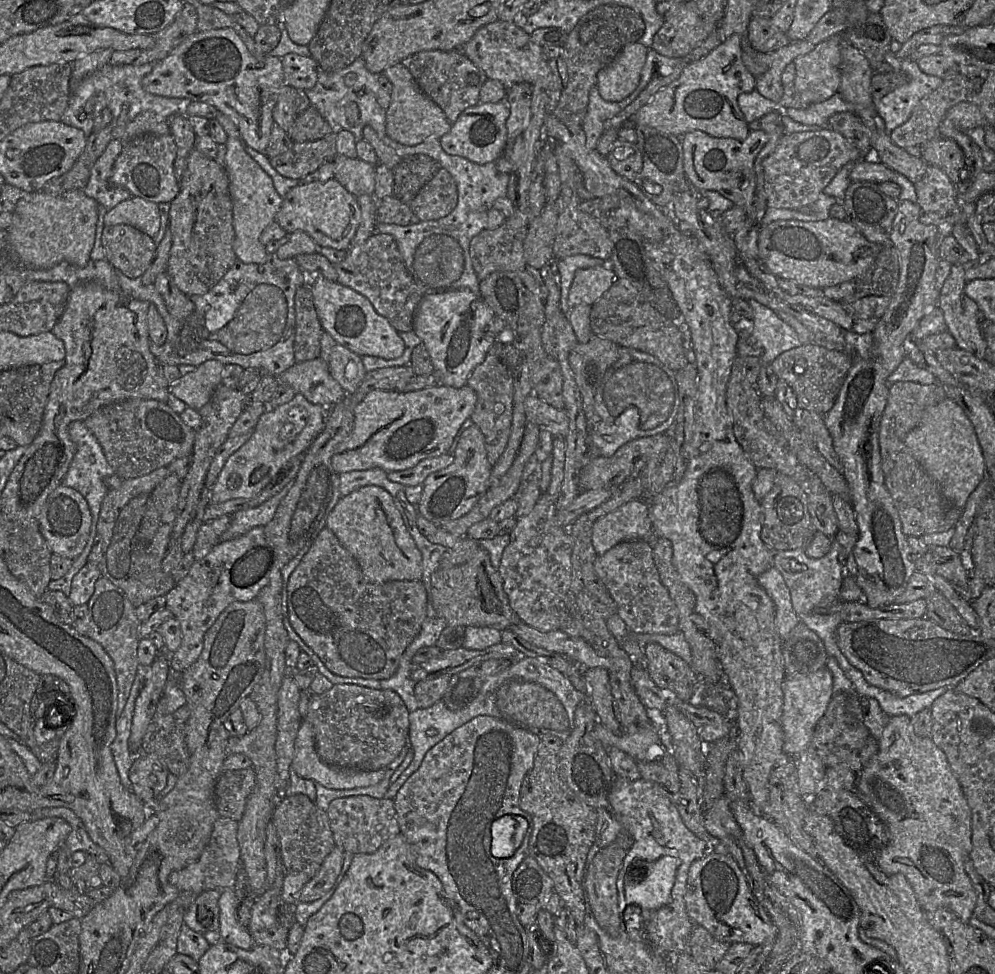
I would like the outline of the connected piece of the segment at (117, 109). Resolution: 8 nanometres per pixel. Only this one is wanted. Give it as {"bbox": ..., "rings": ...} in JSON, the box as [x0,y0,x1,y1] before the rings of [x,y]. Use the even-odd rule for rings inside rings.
{"bbox":[61,62,191,140],"rings":[[[157,62],[146,63],[140,66],[134,65],[104,65],[95,72],[85,77],[78,87],[70,93],[68,106],[61,118],[61,122],[80,129],[86,138],[93,132],[94,119],[104,108],[108,108],[112,114],[111,131],[112,138],[119,140],[123,137],[126,125],[139,113],[150,111],[167,120],[173,114],[186,115],[186,110],[191,100],[185,98],[169,98],[158,96],[145,91],[142,87],[142,79],[149,74]],[[92,97],[96,97],[95,107],[92,113],[85,113],[84,106]]]}

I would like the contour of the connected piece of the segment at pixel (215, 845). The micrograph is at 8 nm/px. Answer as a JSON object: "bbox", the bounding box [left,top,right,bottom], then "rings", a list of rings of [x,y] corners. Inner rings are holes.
{"bbox":[168,817,241,896],"rings":[[[219,817],[214,823],[210,840],[201,856],[194,863],[169,874],[168,881],[182,893],[195,896],[208,890],[223,890],[234,887],[241,868],[240,847],[238,844],[238,822],[226,817]]]}

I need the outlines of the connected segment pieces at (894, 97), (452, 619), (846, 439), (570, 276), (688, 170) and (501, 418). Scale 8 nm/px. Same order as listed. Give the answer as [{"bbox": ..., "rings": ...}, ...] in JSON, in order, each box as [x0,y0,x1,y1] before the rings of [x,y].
[{"bbox":[874,58,943,133],"rings":[[[911,58],[901,60],[900,69],[908,76],[908,83],[883,98],[874,99],[875,108],[889,133],[908,121],[920,100],[943,83],[943,79],[921,71]]]},{"bbox":[431,537,521,630],"rings":[[[463,537],[456,546],[447,549],[441,555],[438,567],[431,574],[431,590],[433,608],[439,617],[446,620],[447,625],[492,627],[504,630],[521,622],[510,606],[503,590],[502,579],[498,570],[491,565],[488,552],[478,544],[478,541],[469,537]]]},{"bbox":[824,201,941,608],"rings":[[[899,201],[890,235],[890,243],[899,255],[898,286],[872,332],[872,355],[868,359],[854,360],[834,406],[824,415],[825,425],[843,465],[842,475],[849,485],[850,502],[859,527],[852,550],[858,565],[855,579],[864,593],[863,601],[874,608],[895,603],[916,570],[914,555],[903,532],[899,513],[885,484],[879,431],[891,386],[887,379],[906,357],[905,338],[912,334],[925,315],[938,306],[941,294],[936,279],[941,260],[936,249],[939,227],[921,223],[919,218],[922,213],[917,202]]]},{"bbox":[557,254,609,315],"rings":[[[584,254],[567,256],[557,260],[557,268],[560,273],[560,307],[568,315],[570,306],[568,304],[568,295],[573,282],[575,273],[582,268],[607,265],[609,260],[592,257]]]},{"bbox":[681,130,769,212],"rings":[[[750,130],[744,139],[717,138],[702,131],[688,132],[681,137],[683,166],[688,181],[699,191],[717,191],[746,212],[752,211],[756,188],[754,160],[769,141],[762,130]]]},{"bbox":[467,342,514,467],"rings":[[[495,342],[485,359],[470,374],[467,385],[477,396],[470,418],[484,436],[487,460],[493,467],[504,452],[511,433],[513,419],[514,380],[512,371],[500,359],[500,343]]]}]

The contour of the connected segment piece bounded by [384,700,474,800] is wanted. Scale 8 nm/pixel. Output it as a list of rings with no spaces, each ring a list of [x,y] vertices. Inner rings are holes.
[[[441,700],[428,708],[418,708],[409,712],[409,741],[414,758],[398,779],[390,785],[384,798],[393,800],[406,780],[418,770],[427,751],[436,742],[443,740],[449,732],[474,718],[471,712],[466,715],[459,714],[462,714],[462,711],[458,711],[455,715],[455,711],[449,710]],[[431,728],[437,734],[434,738],[433,734],[430,734]]]

